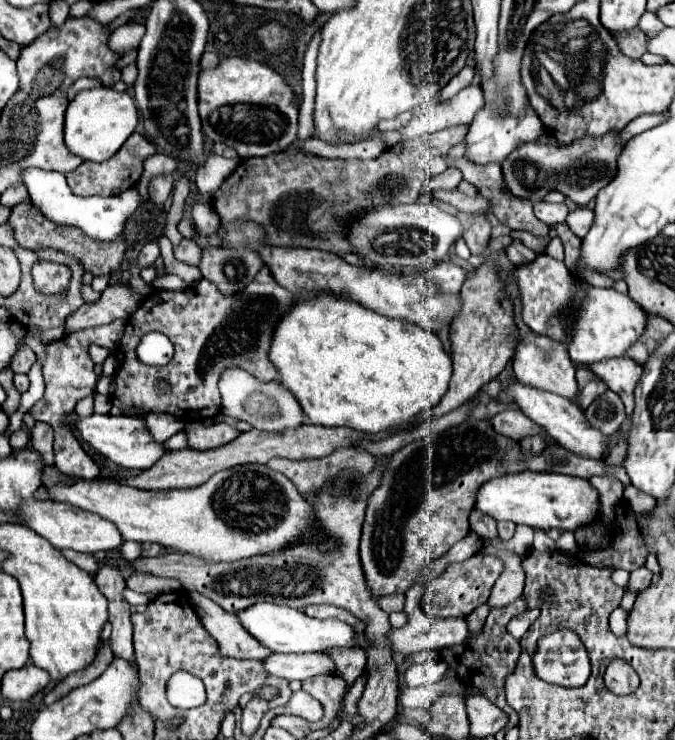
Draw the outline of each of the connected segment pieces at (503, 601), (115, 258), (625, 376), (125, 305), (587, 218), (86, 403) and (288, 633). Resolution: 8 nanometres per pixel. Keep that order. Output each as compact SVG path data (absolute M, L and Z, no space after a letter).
M489 544L481 550L481 554L497 556L505 564L501 576L497 578L497 582L495 582L495 586L491 590L489 602L487 602L491 610L493 608L505 608L511 602L515 602L523 592L523 586L525 586L523 560L525 560L525 556L519 556L519 554L511 552L511 550L499 550L499 548L493 548Z
M31 202L15 206L11 210L9 224L13 228L13 234L15 234L15 240L19 242L19 246L29 248L33 252L39 252L41 248L57 248L59 252L69 252L71 256L77 256L77 260L81 260L81 266L85 268L85 272L91 272L93 276L105 276L105 274L117 270L119 264L121 264L121 260L123 260L125 238L121 238L117 242L99 242L99 240L93 240L93 238L85 236L83 232L79 232L77 228L57 226L57 224L45 220L43 214Z
M613 358L613 360L601 360L599 364L589 364L589 366L581 366L587 370L593 370L593 374L597 378L601 378L609 390L617 392L627 408L627 420L631 418L633 412L633 388L641 376L641 364L633 362L631 358Z
M129 284L109 286L97 302L83 304L77 312L73 312L65 328L69 328L69 334L71 334L83 328L109 324L115 318L129 320L129 316L133 316L137 308L139 308L139 300L135 300L135 292L131 292Z
M587 206L583 208L577 208L573 210L569 216L567 216L567 224L569 228L573 230L573 234L577 234L579 238L585 238L585 234L589 232L589 228L593 226L593 220L595 220L595 212Z
M94 395L87 396L78 402L75 413L81 417L90 416L94 413Z
M257 602L241 612L237 612L241 626L245 626L245 630L259 640L263 646L271 648L273 652L323 652L329 650L333 646L341 646L341 648L353 648L365 646L365 638L361 636L355 642L355 632L353 628L349 628L349 624L343 624L339 620L317 620L317 618L309 618L305 612L301 610L293 610L287 606L279 606L279 604L271 604L271 602Z

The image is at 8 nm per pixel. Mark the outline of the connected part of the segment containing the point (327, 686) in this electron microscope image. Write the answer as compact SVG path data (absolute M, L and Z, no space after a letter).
M337 674L313 676L303 682L303 690L323 704L325 708L323 720L335 720L339 704L347 692L347 682Z

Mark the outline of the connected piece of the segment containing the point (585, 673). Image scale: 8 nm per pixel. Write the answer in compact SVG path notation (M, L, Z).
M559 630L543 636L533 662L541 680L563 688L583 686L591 674L587 650L571 630Z

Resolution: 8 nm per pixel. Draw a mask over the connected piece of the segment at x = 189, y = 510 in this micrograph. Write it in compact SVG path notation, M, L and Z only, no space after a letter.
M243 464L233 466L229 470L217 472L211 476L205 484L189 490L167 490L167 492L151 492L151 490L139 490L133 486L119 484L115 480L85 480L79 476L63 474L57 466L43 466L41 476L43 488L51 500L67 502L77 508L89 510L93 514L103 516L105 520L111 520L123 540L139 540L139 542L157 542L167 548L175 548L181 552L195 554L199 558L205 558L209 562L231 562L239 558L249 558L257 554L267 554L273 550L281 550L289 546L293 540L299 538L311 538L315 534L315 522L313 512L307 504L307 500L297 492L297 488L285 478L281 472L275 472L263 464Z

